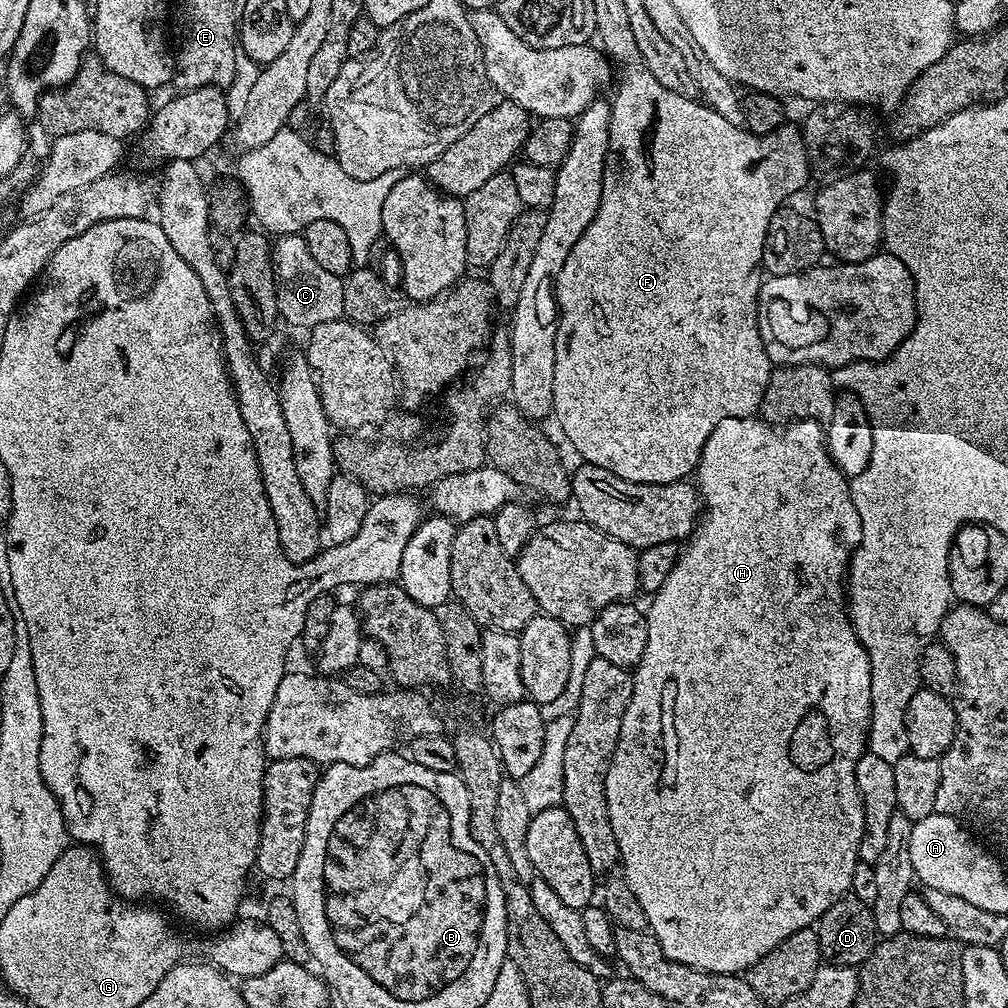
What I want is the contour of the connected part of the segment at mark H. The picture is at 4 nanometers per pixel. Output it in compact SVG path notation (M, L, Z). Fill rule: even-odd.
M726 418L722 422L718 422L714 434L710 434L706 446L700 451L700 465L694 473L694 483L700 494L703 512L692 535L683 545L680 556L676 559L674 570L670 570L670 578L666 578L666 582L662 582L660 589L651 597L652 605L646 608L648 618L646 654L642 654L639 664L634 669L630 702L626 706L626 714L622 718L620 737L618 738L618 746L614 750L614 758L610 762L610 770L606 774L606 806L610 810L610 826L614 826L614 838L618 838L620 864L624 877L630 882L630 890L634 890L634 898L638 898L638 902L642 902L642 910L646 910L648 928L662 946L664 953L672 960L682 962L691 968L701 968L704 972L740 974L751 968L754 962L758 962L770 950L774 950L774 946L781 944L790 934L815 925L819 921L822 911L822 904L819 904L819 900L825 899L824 901L827 901L829 899L827 890L820 888L820 883L827 878L828 872L836 872L837 893L847 893L851 889L852 875L860 858L858 846L862 842L864 815L862 814L862 798L854 778L854 770L858 766L858 760L852 760L852 744L848 744L848 748L840 748L840 744L832 744L832 740L828 740L828 744L772 744L772 736L776 736L776 732L780 732L780 716L788 716L788 720L796 720L796 716L844 716L844 736L860 736L860 740L856 740L858 755L864 755L868 747L868 729L872 727L872 699L870 698L872 667L862 642L856 637L852 617L849 616L846 607L846 577L850 572L850 557L862 538L862 522L852 501L849 477L845 476L842 470L836 468L835 462L832 461L828 452L826 428L819 420L798 420L783 426L769 424L760 418ZM712 720L716 720L716 740L712 740ZM728 724L740 724L740 728L736 728L736 732L732 732L732 728L728 728ZM728 736L740 736L740 744L736 744L736 740L728 740Z

